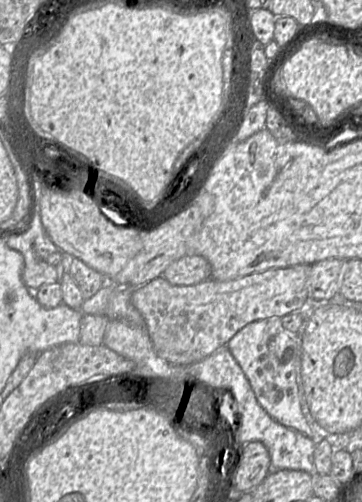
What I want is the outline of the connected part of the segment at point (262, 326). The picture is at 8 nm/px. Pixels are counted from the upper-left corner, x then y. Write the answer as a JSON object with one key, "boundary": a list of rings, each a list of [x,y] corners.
{"boundary":[[[269,317],[244,326],[228,341],[226,346],[242,369],[260,406],[281,425],[304,434],[315,445],[319,444],[323,439],[311,429],[301,406],[307,401],[301,379],[300,334],[284,329],[281,317]]]}

